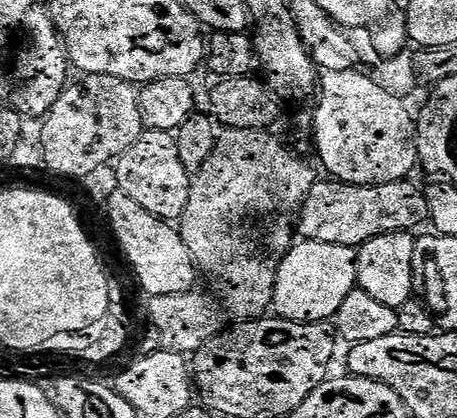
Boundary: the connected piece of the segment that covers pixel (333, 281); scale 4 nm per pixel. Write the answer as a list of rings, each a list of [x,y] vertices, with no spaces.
[[[298,242],[280,256],[272,310],[287,321],[323,323],[336,316],[348,295],[358,286],[357,254],[351,247]]]

